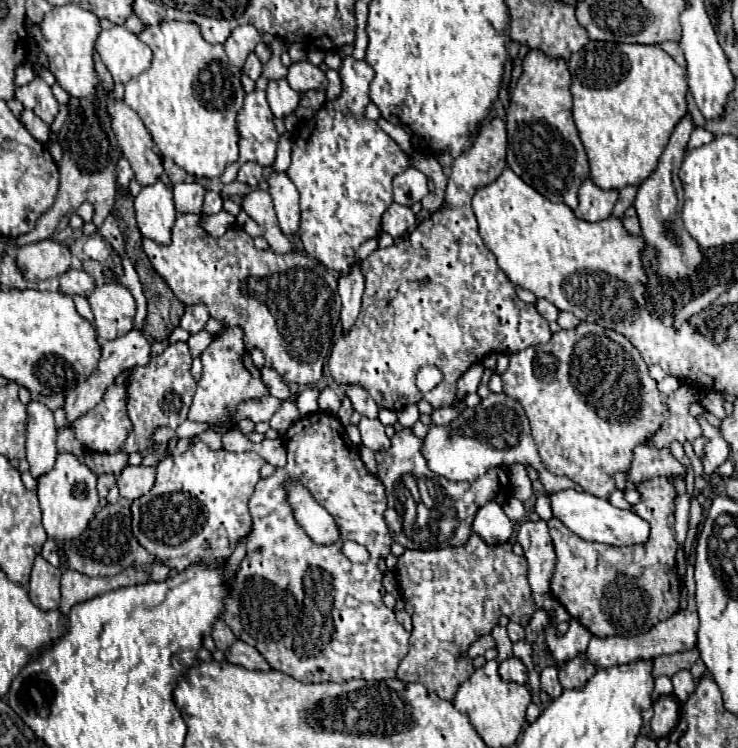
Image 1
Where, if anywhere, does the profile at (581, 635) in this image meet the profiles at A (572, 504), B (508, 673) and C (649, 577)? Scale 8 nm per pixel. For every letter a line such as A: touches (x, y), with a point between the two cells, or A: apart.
A: apart
B: apart
C: touches (582, 625)

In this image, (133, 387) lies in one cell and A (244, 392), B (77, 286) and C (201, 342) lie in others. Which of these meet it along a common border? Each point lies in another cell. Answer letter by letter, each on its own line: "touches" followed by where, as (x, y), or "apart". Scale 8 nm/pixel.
A: touches (191, 399)
B: apart
C: touches (189, 350)

